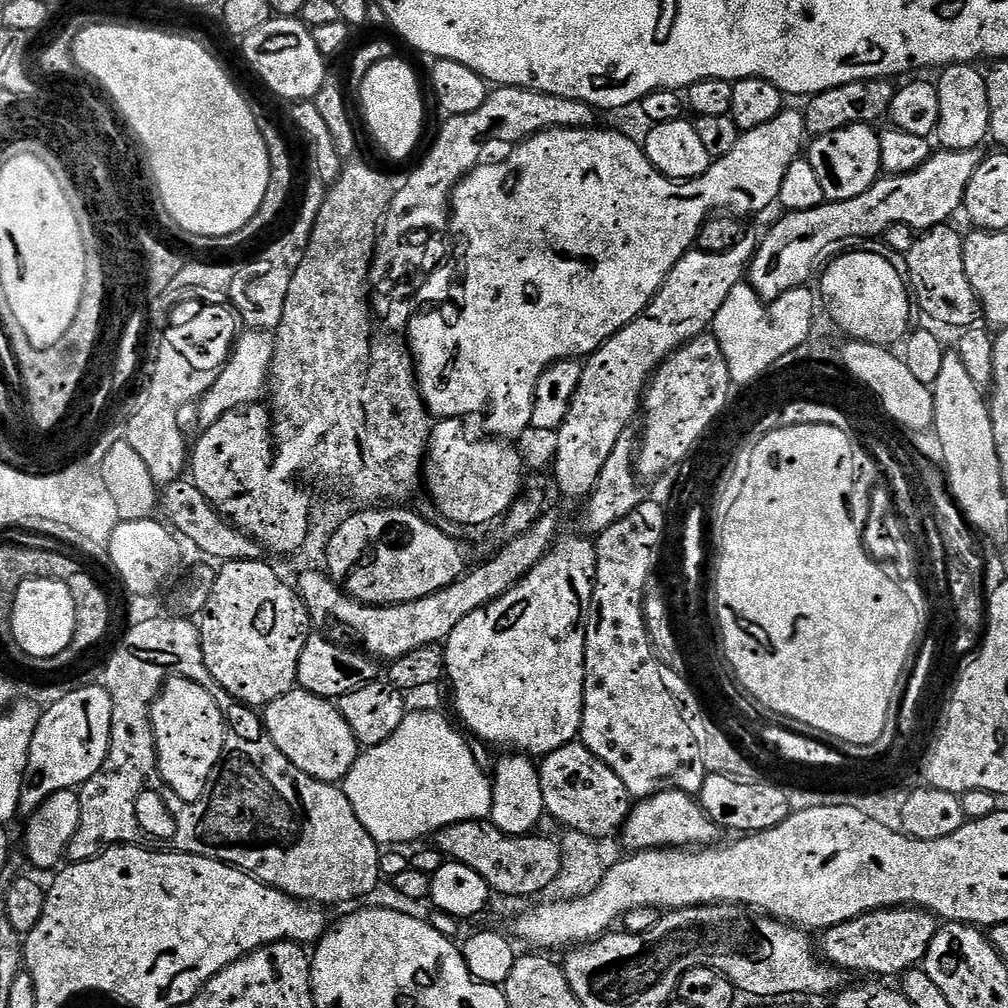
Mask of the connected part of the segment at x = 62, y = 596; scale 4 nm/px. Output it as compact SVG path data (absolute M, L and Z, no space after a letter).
M34 578L18 586L12 616L14 639L34 658L52 659L71 644L75 632L75 606L67 580Z

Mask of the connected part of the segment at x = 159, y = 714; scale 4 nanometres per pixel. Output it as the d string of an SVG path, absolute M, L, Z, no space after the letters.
M181 676L169 677L151 705L158 771L161 781L184 801L200 800L210 774L224 753L227 721L206 688Z

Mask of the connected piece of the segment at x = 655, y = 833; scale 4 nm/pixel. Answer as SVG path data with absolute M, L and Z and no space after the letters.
M659 792L631 805L622 829L623 836L628 850L647 852L650 848L712 846L721 839L722 832L689 793Z

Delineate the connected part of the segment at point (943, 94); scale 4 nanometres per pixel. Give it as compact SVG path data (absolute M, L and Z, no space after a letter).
M949 64L939 73L940 117L934 136L940 139L941 149L950 152L979 149L980 143L989 139L992 127L988 82L985 73L980 73L978 69L976 64Z

